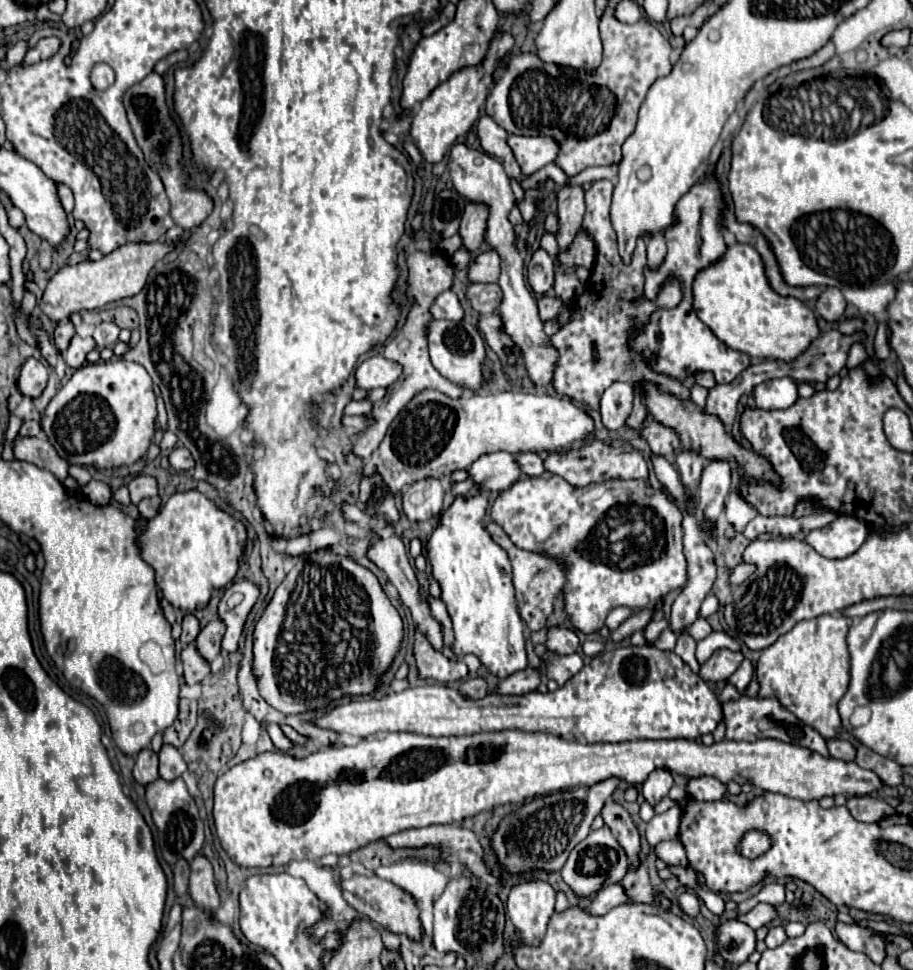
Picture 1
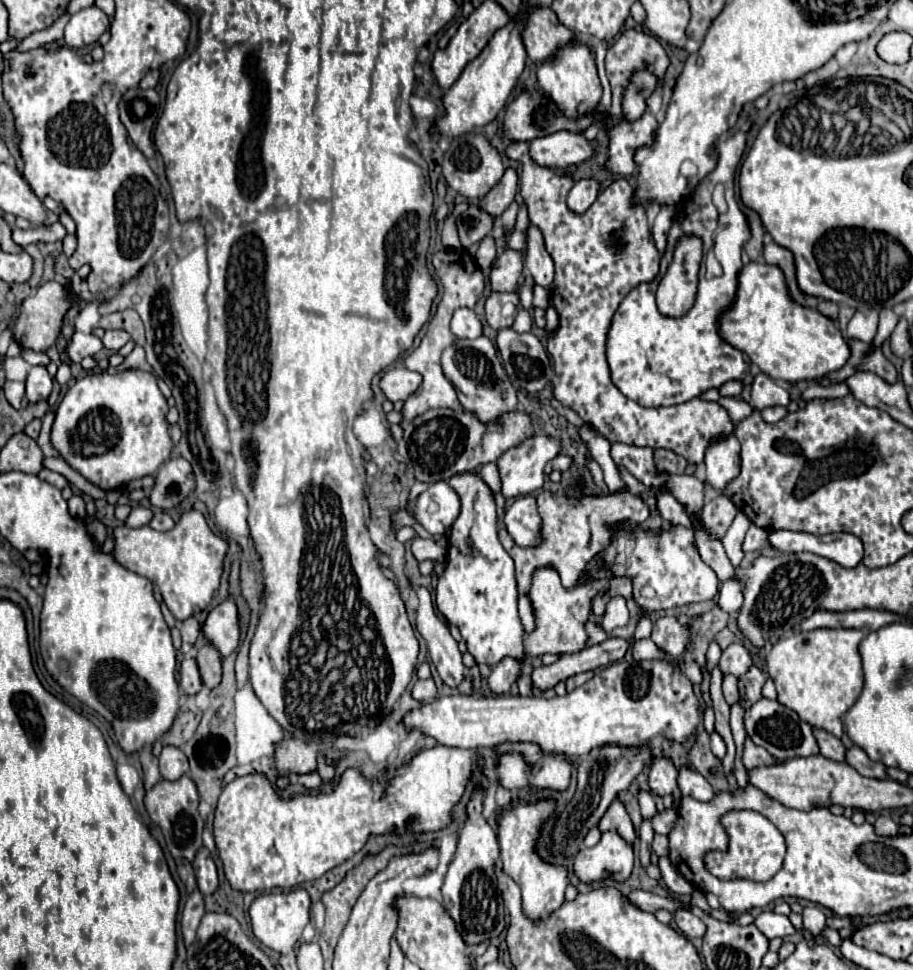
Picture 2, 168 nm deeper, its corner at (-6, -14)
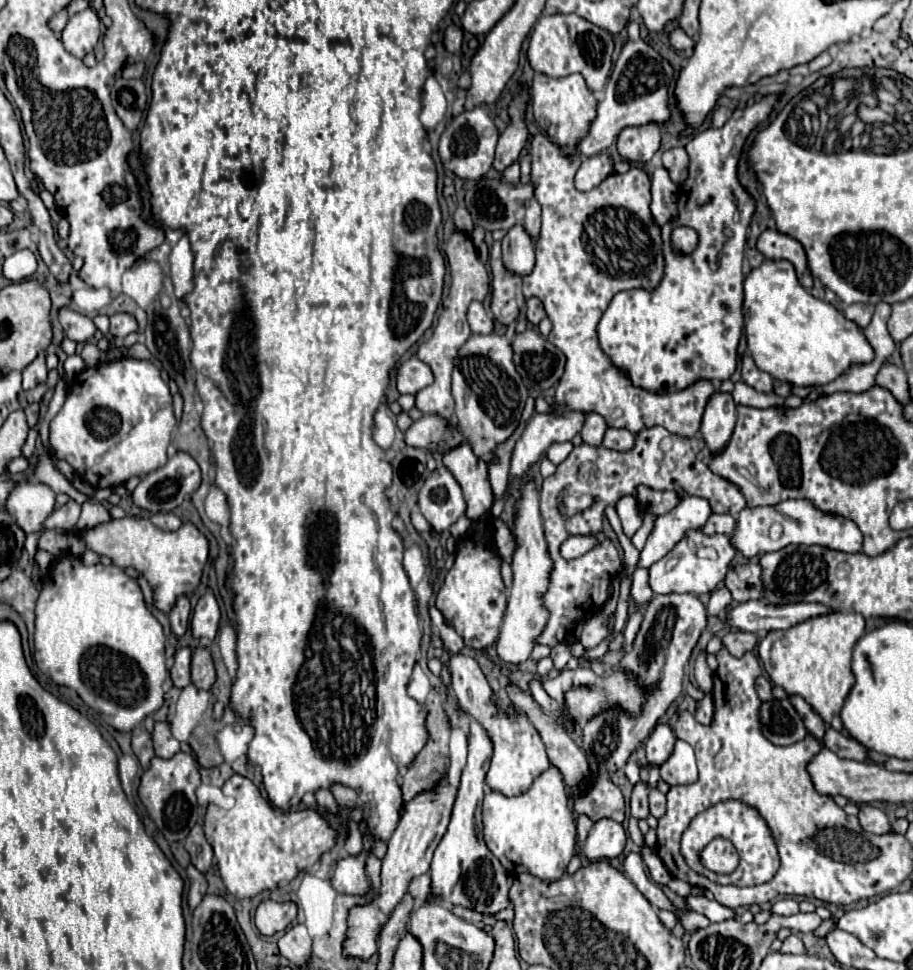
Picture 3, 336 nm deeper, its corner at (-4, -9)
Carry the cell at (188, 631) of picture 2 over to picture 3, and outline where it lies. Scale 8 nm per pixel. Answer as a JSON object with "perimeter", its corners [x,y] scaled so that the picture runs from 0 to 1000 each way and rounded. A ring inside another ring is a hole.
{"perimeter":[[[197,615],[191,622],[191,626],[184,632],[184,638],[186,638],[188,651],[193,653],[193,657],[199,657],[206,648],[206,638],[208,638],[208,620],[206,620],[206,615]]]}

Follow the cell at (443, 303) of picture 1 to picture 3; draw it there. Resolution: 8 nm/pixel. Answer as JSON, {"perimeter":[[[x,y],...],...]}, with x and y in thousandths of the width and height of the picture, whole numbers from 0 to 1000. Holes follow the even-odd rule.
{"perimeter":[[[519,310],[515,314],[513,333],[515,333],[517,343],[526,343],[526,345],[535,345],[541,339],[541,331],[539,331],[539,327],[535,327],[535,323],[526,310]]]}

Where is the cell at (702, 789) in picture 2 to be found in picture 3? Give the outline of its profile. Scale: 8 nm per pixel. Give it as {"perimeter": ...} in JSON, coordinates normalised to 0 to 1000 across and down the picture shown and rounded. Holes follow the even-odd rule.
{"perimeter":[[[740,764],[734,780],[723,789],[723,801],[732,809],[751,809],[756,805],[762,805],[765,793],[760,772],[751,764]]]}

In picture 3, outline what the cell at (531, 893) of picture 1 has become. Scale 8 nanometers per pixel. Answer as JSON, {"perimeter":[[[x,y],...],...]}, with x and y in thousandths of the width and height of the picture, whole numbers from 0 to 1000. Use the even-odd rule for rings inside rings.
{"perimeter":[[[602,789],[602,793],[567,822],[535,818],[530,822],[530,867],[554,898],[578,898],[596,908],[616,904],[631,869],[631,844],[622,828],[616,797]]]}

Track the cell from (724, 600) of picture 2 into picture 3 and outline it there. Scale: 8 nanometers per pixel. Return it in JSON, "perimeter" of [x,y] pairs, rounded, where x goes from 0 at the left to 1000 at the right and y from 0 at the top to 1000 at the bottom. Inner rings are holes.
{"perimeter":[[[786,605],[784,609],[780,609],[778,622],[775,622],[775,634],[778,634],[778,636],[789,634],[789,632],[800,624],[800,622],[802,622],[800,609],[797,609],[795,605]]]}

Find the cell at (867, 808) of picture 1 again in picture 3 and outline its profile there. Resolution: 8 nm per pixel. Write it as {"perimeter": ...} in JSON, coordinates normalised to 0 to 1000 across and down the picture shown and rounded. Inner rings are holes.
{"perimeter":[[[951,828],[949,830],[942,830],[940,846],[942,846],[944,855],[951,857],[951,859],[957,859],[957,861],[975,859],[975,846],[968,840],[968,836],[964,836],[962,832],[955,832]]]}

